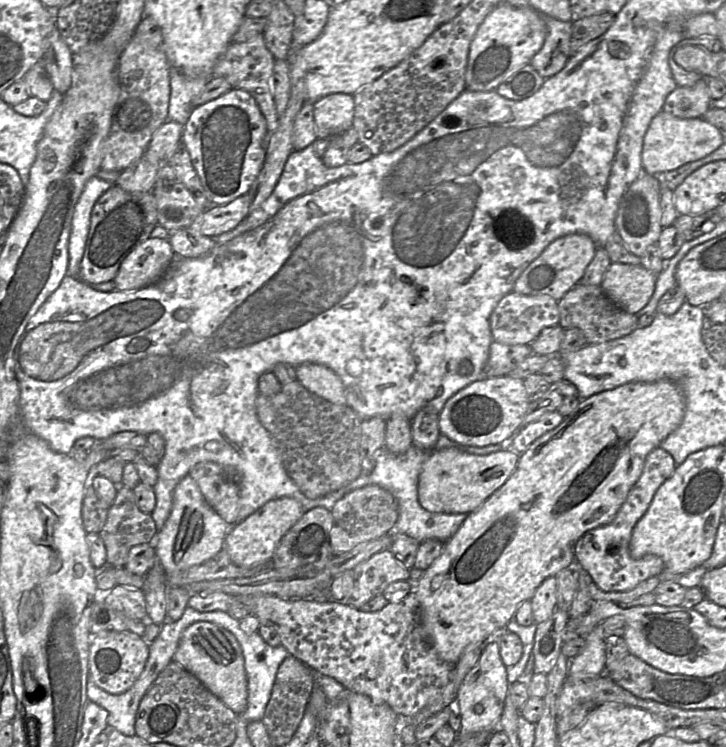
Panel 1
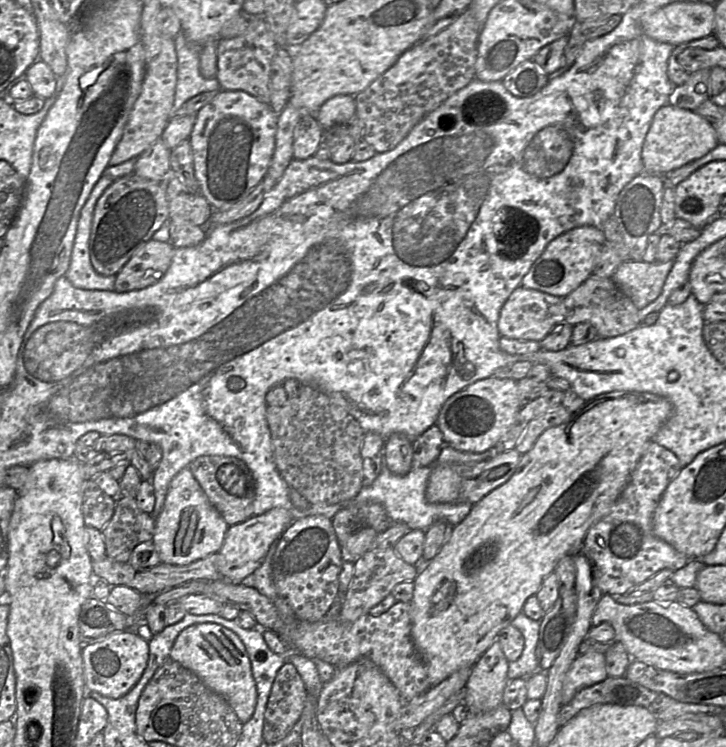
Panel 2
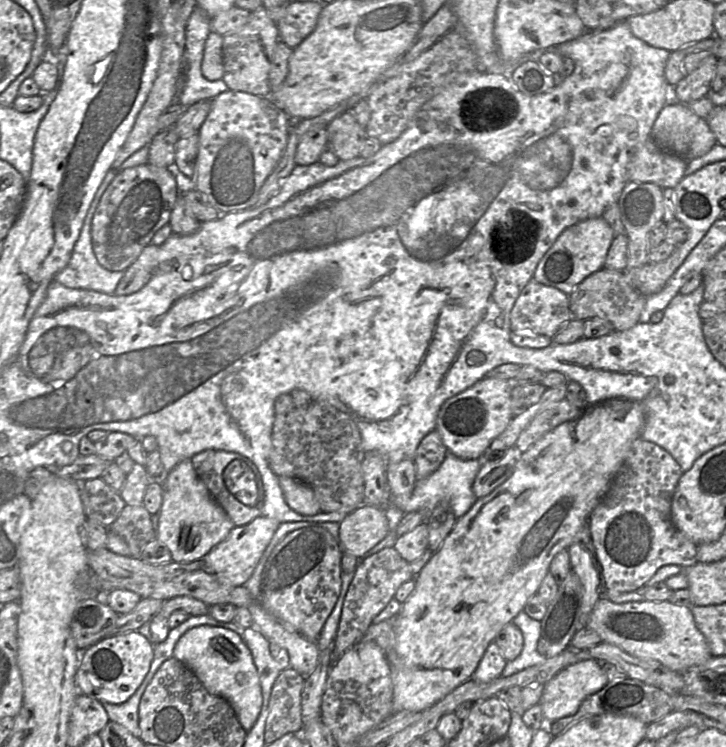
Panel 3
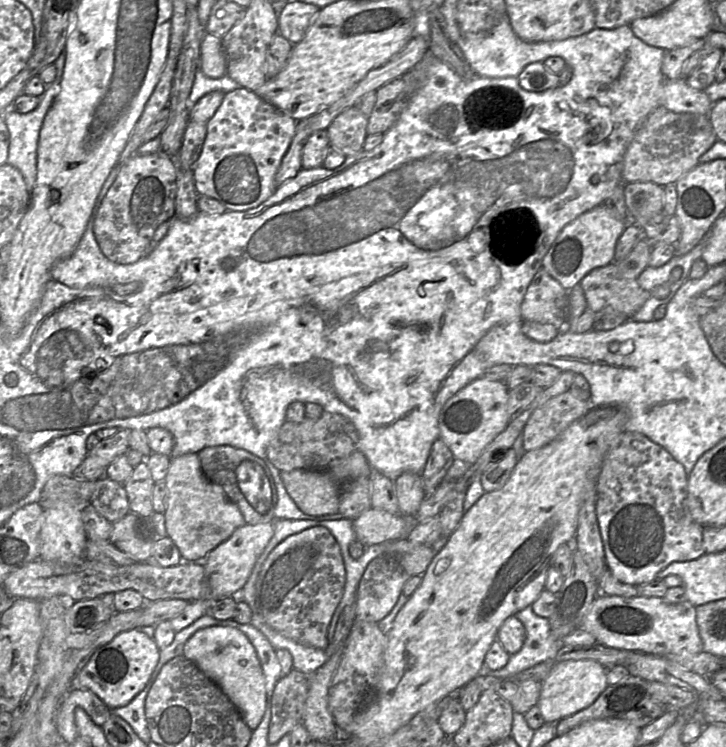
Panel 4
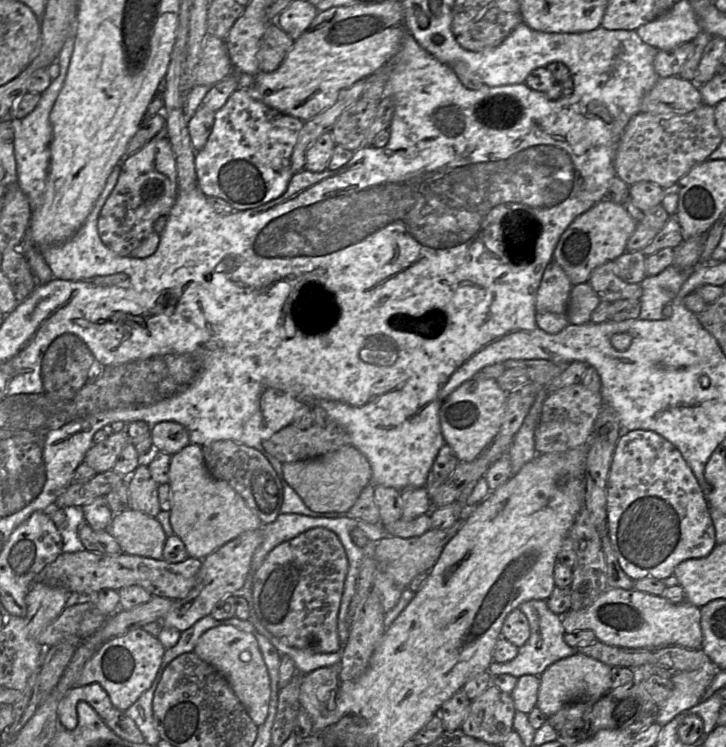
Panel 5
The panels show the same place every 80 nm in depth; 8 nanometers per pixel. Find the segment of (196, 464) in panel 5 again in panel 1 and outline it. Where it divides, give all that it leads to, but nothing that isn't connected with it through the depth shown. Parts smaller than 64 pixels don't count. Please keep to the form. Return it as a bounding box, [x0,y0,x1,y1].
[152,474,230,573]

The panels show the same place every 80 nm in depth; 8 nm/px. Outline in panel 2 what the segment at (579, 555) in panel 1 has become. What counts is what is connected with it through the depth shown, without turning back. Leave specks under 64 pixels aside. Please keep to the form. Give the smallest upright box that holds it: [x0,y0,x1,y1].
[582,441,690,595]

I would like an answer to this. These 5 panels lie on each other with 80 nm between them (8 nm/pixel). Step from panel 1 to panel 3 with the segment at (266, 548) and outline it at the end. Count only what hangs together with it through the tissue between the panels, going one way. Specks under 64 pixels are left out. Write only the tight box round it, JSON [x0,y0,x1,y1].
[203,516,280,585]

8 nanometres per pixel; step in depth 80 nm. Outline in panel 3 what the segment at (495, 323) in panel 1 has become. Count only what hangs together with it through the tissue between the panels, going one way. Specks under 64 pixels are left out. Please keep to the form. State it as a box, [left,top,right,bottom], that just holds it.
[510,279,571,336]

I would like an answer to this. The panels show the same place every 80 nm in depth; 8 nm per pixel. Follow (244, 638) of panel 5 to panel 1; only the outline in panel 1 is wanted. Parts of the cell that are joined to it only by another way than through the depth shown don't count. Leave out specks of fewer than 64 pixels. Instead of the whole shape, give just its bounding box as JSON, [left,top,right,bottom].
[173,621,247,715]

